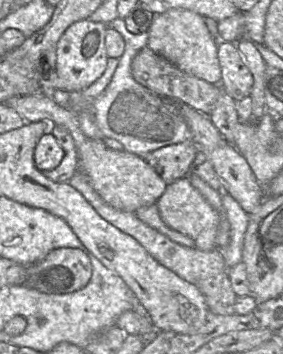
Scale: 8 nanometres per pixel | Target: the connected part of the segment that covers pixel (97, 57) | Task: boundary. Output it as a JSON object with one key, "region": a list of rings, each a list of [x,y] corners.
{"region":[[[90,19],[77,21],[70,25],[59,39],[56,47],[55,72],[64,82],[65,91],[82,91],[95,82],[105,71],[107,53],[105,49],[105,33],[107,24],[93,22]]]}

